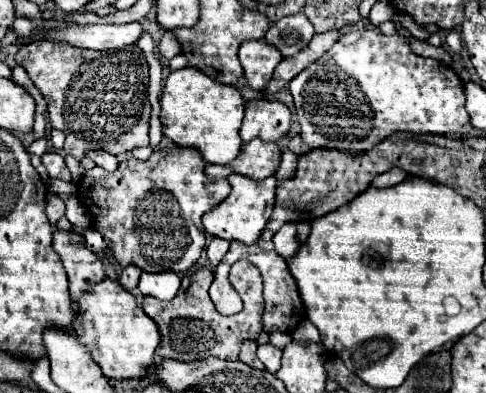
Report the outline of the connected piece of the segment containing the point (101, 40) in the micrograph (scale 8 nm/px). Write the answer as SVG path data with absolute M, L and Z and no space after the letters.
M139 22L131 24L119 24L119 26L67 26L55 30L49 40L63 40L65 44L77 46L77 48L91 48L91 50L115 50L123 46L137 44L141 38L143 28Z

